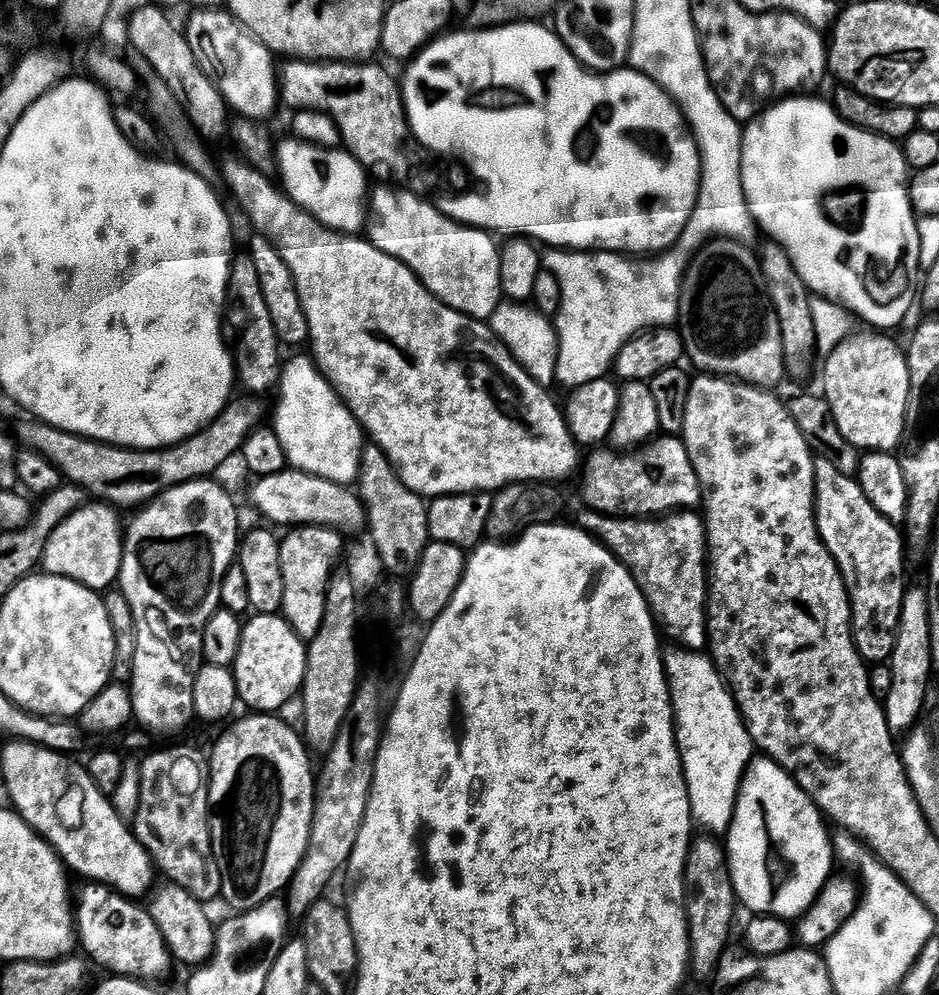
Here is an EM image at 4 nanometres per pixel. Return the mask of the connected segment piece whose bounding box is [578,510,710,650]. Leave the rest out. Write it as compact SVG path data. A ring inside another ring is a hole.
M584 510L578 520L579 527L583 528L585 532L596 537L621 564L625 564L632 577L638 582L638 586L642 590L642 594L646 598L646 602L650 606L652 615L655 616L657 625L666 633L672 640L677 640L679 647L684 650L704 650L709 647L708 643L708 577L710 575L710 568L706 561L709 559L708 555L708 534L706 525L699 515L692 510L681 510L675 514L669 514L663 518L645 518L642 520L625 520L614 516L604 516L601 512L593 512L591 510Z

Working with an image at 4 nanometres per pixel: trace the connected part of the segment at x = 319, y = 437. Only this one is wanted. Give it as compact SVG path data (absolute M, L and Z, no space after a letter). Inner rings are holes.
M311 355L296 356L289 364L287 361L283 365L279 392L280 401L276 404L274 431L278 434L278 442L282 442L282 450L286 450L289 465L297 472L309 472L311 476L326 478L335 484L355 485L360 475L360 459L366 443L366 433L354 418L352 411L344 405L332 383L320 373Z

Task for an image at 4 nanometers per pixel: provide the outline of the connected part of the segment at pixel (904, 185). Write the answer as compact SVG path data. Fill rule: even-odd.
M800 94L795 98L785 98L773 103L759 118L751 121L744 128L744 145L742 146L742 186L746 194L746 202L752 211L759 231L775 243L781 244L790 254L794 262L794 270L802 274L802 282L806 282L809 292L825 300L833 300L852 313L853 317L873 324L876 330L892 330L908 316L912 303L918 300L918 285L922 280L920 266L920 239L916 225L918 213L912 207L910 191L910 167L904 156L904 149L895 140L887 140L873 132L862 130L839 116L835 107L824 100L811 100L811 95Z

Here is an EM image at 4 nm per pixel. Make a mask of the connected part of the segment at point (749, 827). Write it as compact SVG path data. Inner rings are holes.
M767 758L753 759L737 792L732 824L726 833L728 869L737 901L742 902L743 907L745 904L752 914L778 916L789 922L803 916L834 872L834 840L830 832L828 836L827 827L820 809L786 769Z

